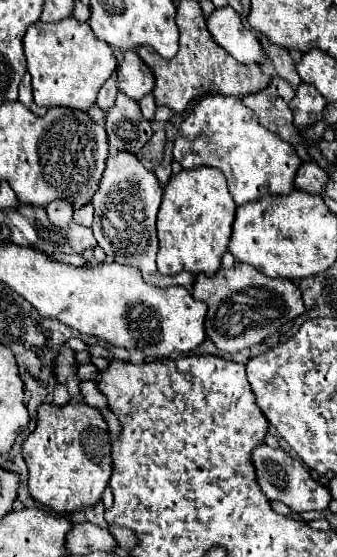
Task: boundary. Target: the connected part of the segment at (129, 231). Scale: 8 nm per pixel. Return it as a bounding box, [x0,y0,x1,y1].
[93,152,193,290]

